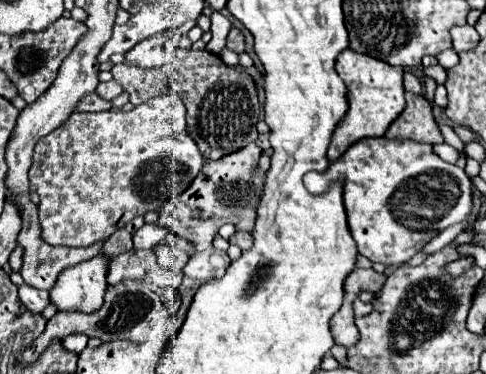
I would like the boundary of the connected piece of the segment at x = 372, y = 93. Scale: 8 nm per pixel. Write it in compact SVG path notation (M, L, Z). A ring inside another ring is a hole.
M347 47L337 57L337 73L341 79L345 79L349 109L341 119L341 123L335 127L335 133L327 151L329 161L339 159L339 155L343 155L343 151L359 139L383 135L389 123L405 109L403 67L393 67L381 59L373 59L371 55L357 53L351 47Z

